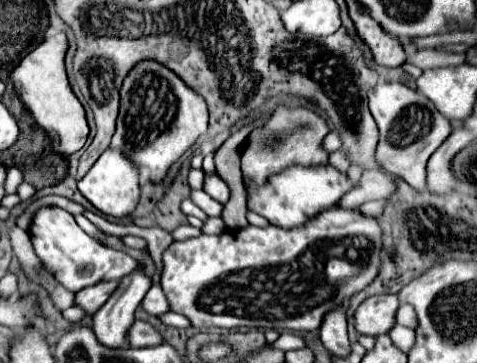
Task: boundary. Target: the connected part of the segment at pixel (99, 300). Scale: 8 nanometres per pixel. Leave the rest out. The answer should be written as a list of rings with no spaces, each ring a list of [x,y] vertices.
[[[105,281],[105,283],[85,287],[77,293],[77,305],[83,307],[89,315],[93,315],[105,305],[105,301],[113,295],[117,287],[119,287],[119,281]]]

